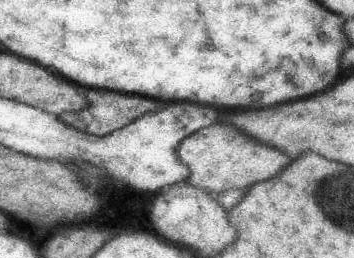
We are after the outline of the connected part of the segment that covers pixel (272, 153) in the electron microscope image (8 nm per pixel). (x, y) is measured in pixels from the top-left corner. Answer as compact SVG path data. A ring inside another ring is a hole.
M224 122L211 124L183 138L177 144L177 156L189 170L186 183L212 195L229 189L246 190L253 184L277 176L291 162L281 150L257 142Z

